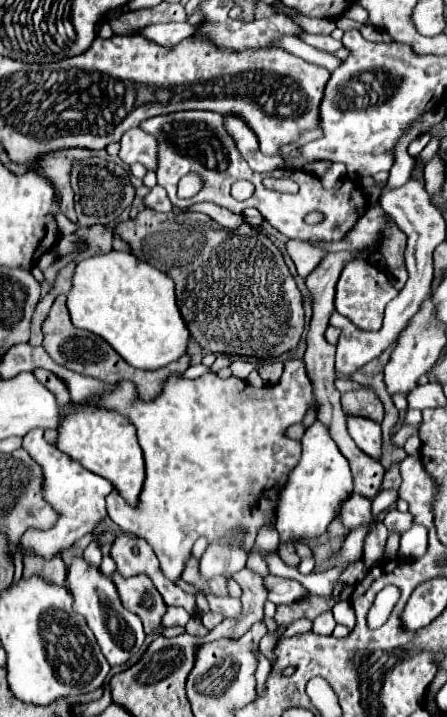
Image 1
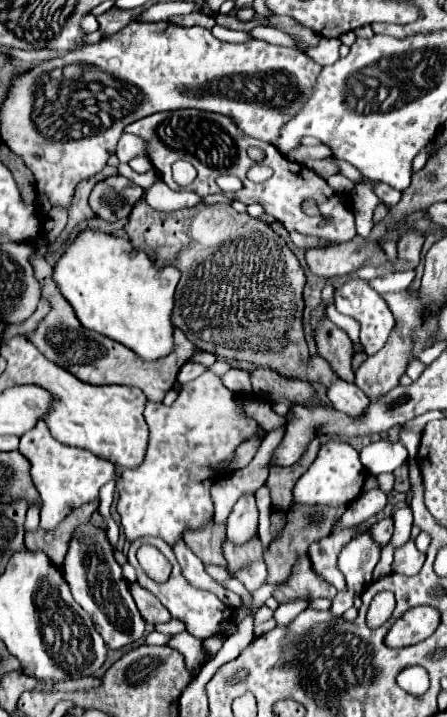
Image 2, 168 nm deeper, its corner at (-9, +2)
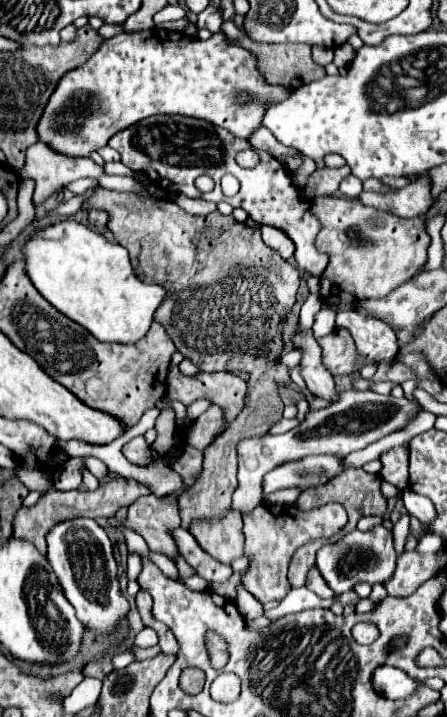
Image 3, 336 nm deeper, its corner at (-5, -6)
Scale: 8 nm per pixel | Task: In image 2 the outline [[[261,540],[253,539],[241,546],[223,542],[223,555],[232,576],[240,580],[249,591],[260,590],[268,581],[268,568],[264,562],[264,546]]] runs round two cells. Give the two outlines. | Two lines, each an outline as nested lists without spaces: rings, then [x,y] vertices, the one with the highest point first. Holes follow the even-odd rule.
[[[253,539],[249,541],[248,544],[238,546],[224,541],[222,550],[228,563],[227,571],[229,571],[232,576],[235,576],[236,572],[244,570],[248,565],[263,562],[264,546],[261,542],[259,539]]]
[[[265,562],[248,565],[244,570],[236,572],[235,577],[240,580],[249,591],[260,590],[268,581],[268,568]]]

